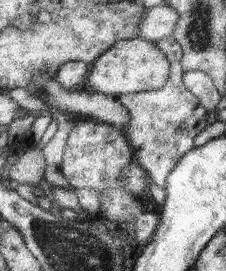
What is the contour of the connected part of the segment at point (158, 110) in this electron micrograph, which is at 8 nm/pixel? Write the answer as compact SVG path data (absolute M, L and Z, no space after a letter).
M173 37L161 39L156 43L168 60L170 60L170 75L167 83L156 90L139 93L123 94L118 97L130 113L130 122L125 129L125 137L135 151L134 163L141 166L147 173L150 181L164 188L170 171L178 165L182 157L195 147L193 141L208 127L206 107L199 103L185 84L185 67L183 67L183 51L181 45Z

